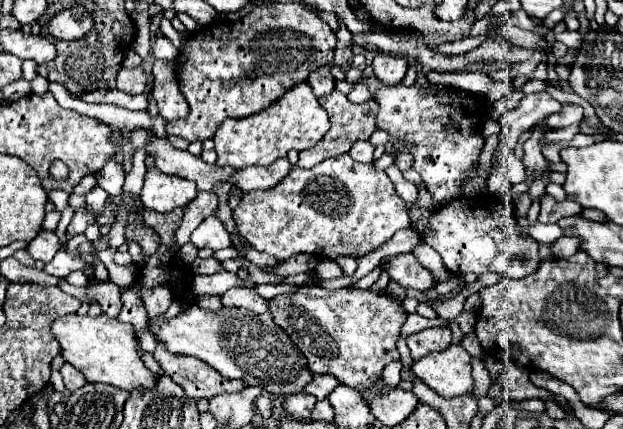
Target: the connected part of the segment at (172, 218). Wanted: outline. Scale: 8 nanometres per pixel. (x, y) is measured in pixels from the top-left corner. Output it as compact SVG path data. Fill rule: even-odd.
M178 208L176 212L170 212L170 214L158 214L152 210L144 210L144 222L152 224L152 228L156 228L156 232L160 232L160 238L162 238L160 252L166 252L168 246L172 244L172 236L174 236L182 216L184 216L182 208Z

